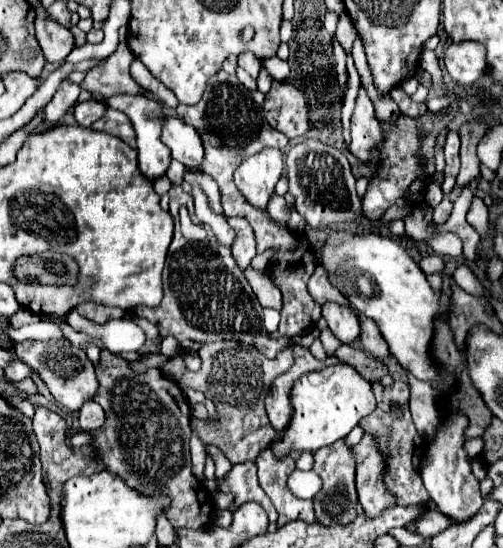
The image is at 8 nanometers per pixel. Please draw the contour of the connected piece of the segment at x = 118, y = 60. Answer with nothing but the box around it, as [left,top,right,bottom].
[82,43,148,99]

